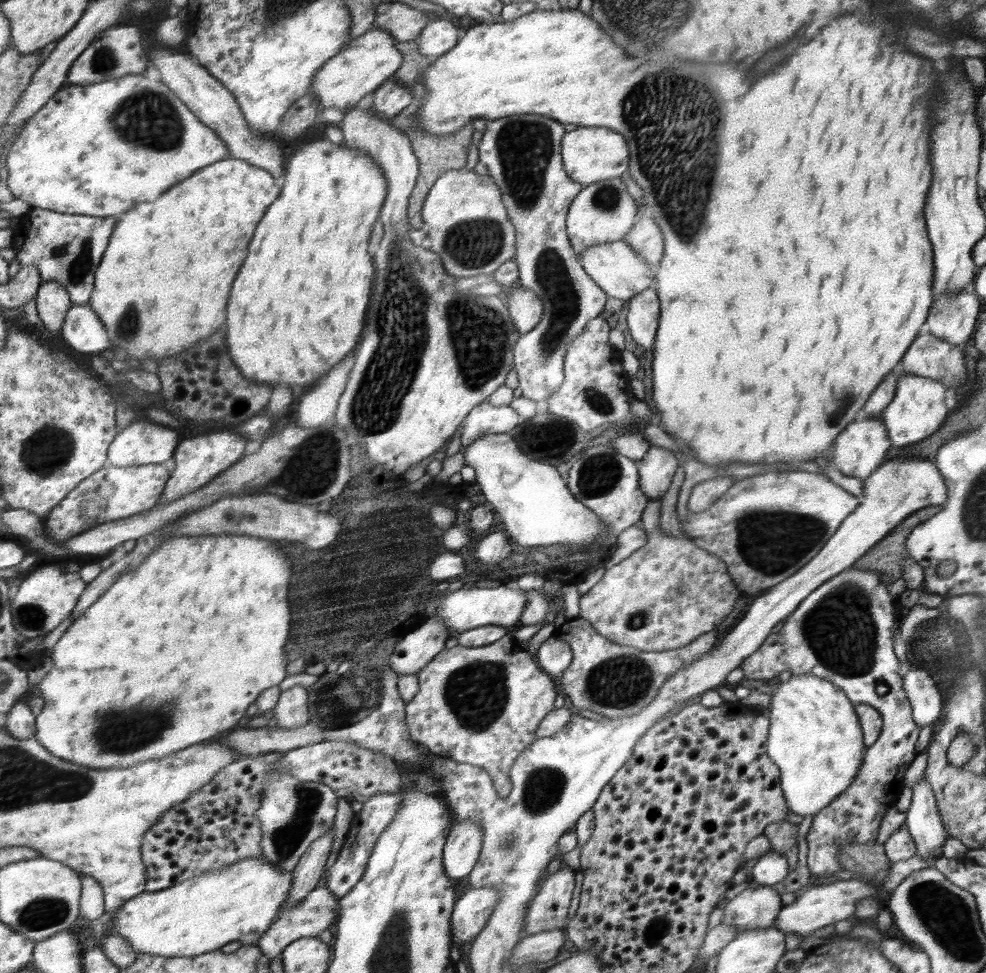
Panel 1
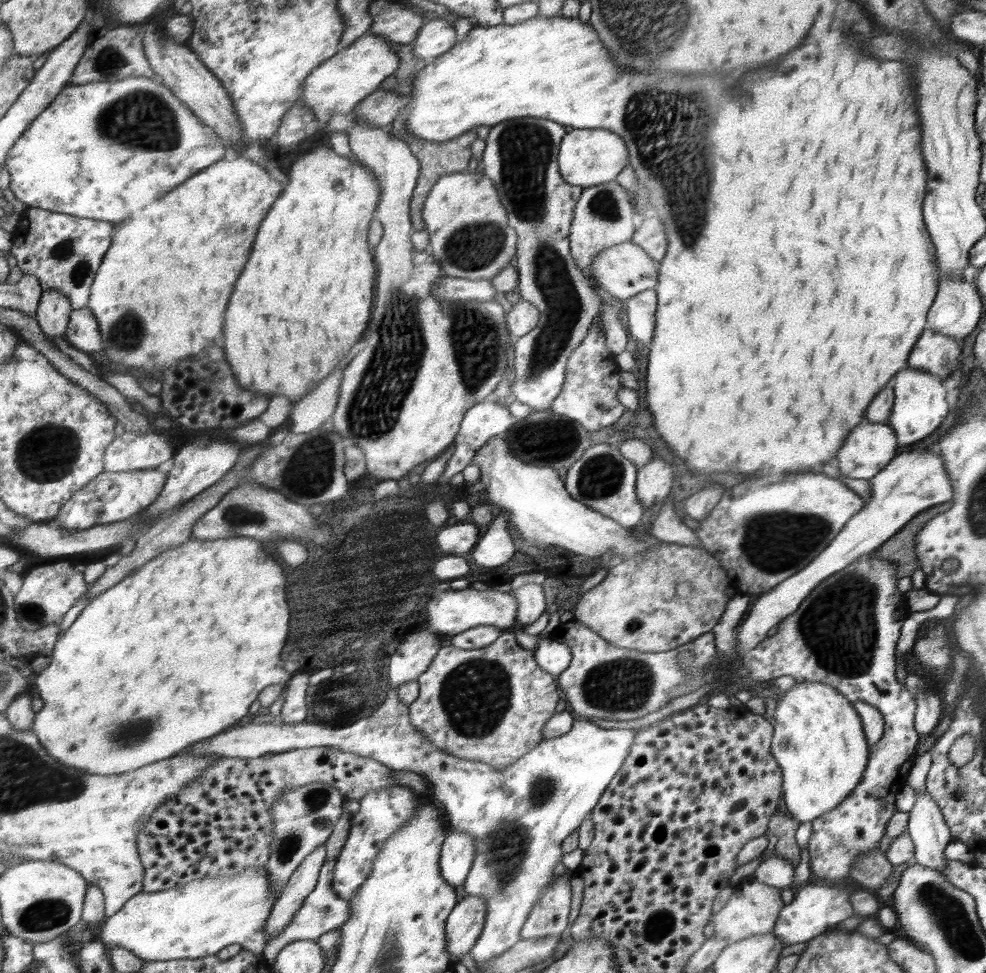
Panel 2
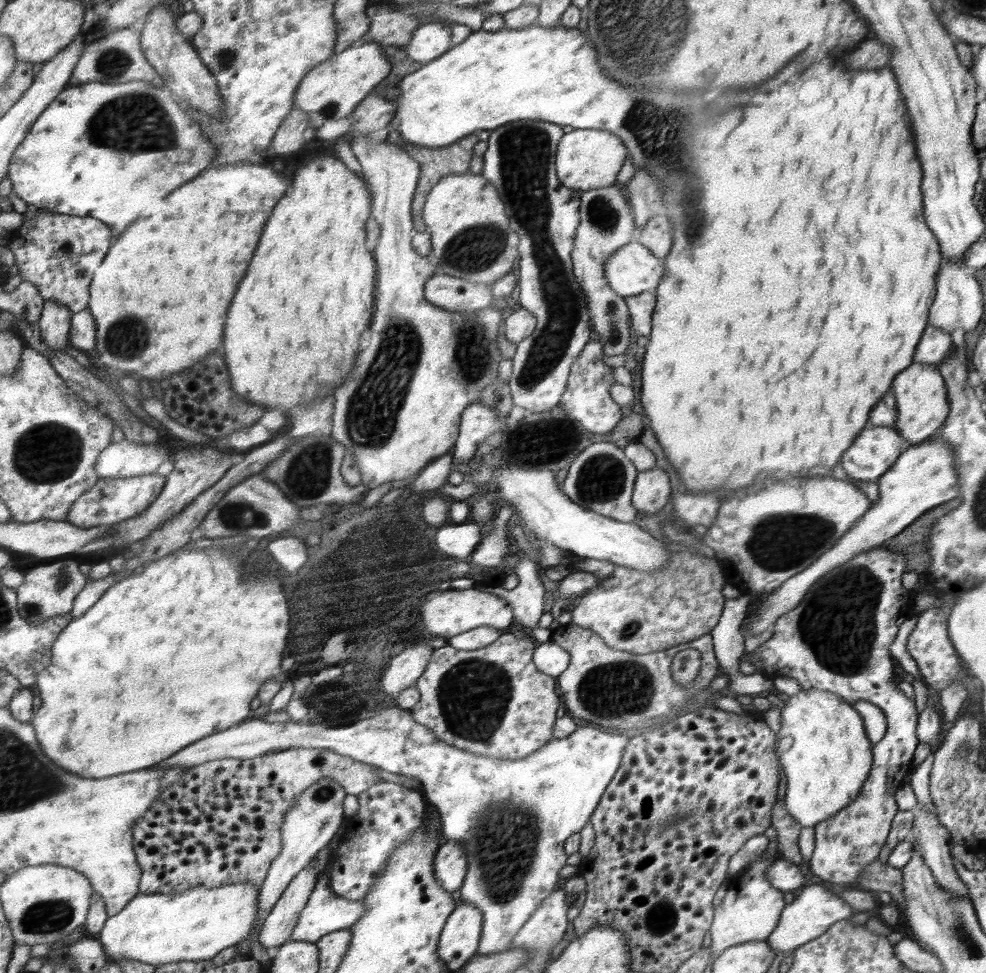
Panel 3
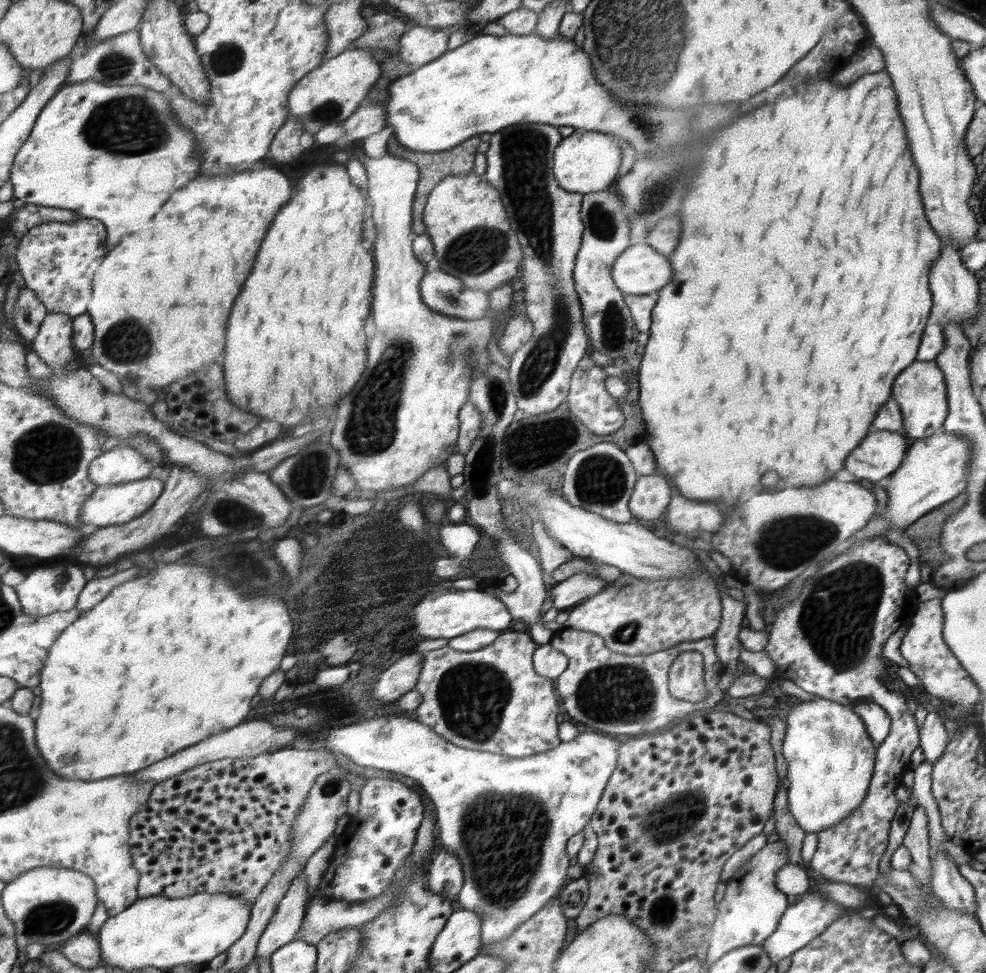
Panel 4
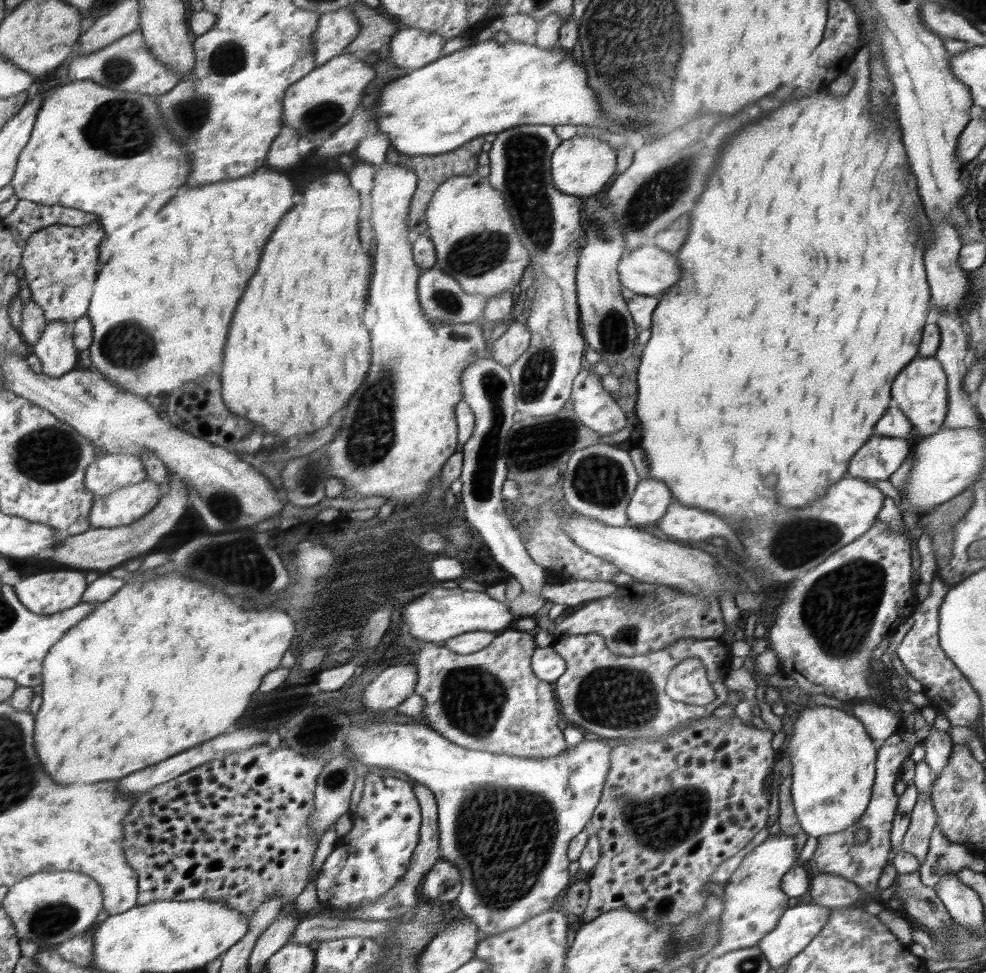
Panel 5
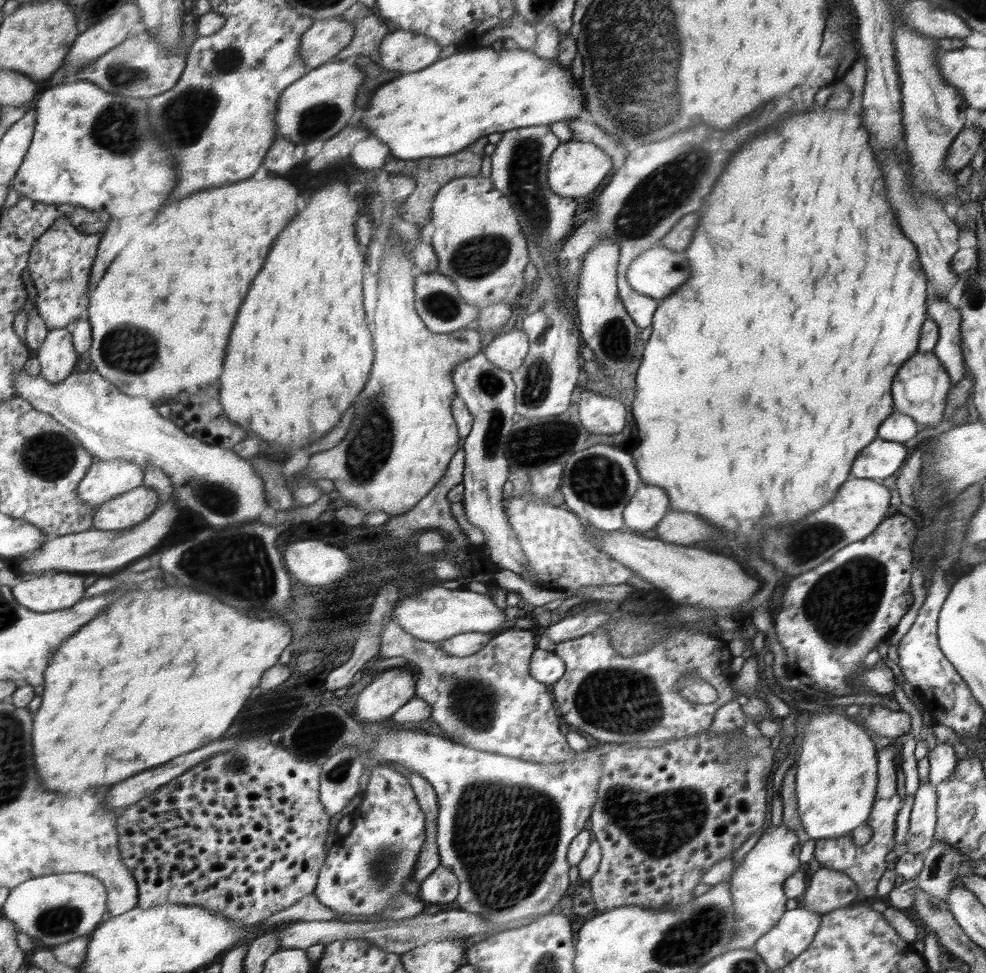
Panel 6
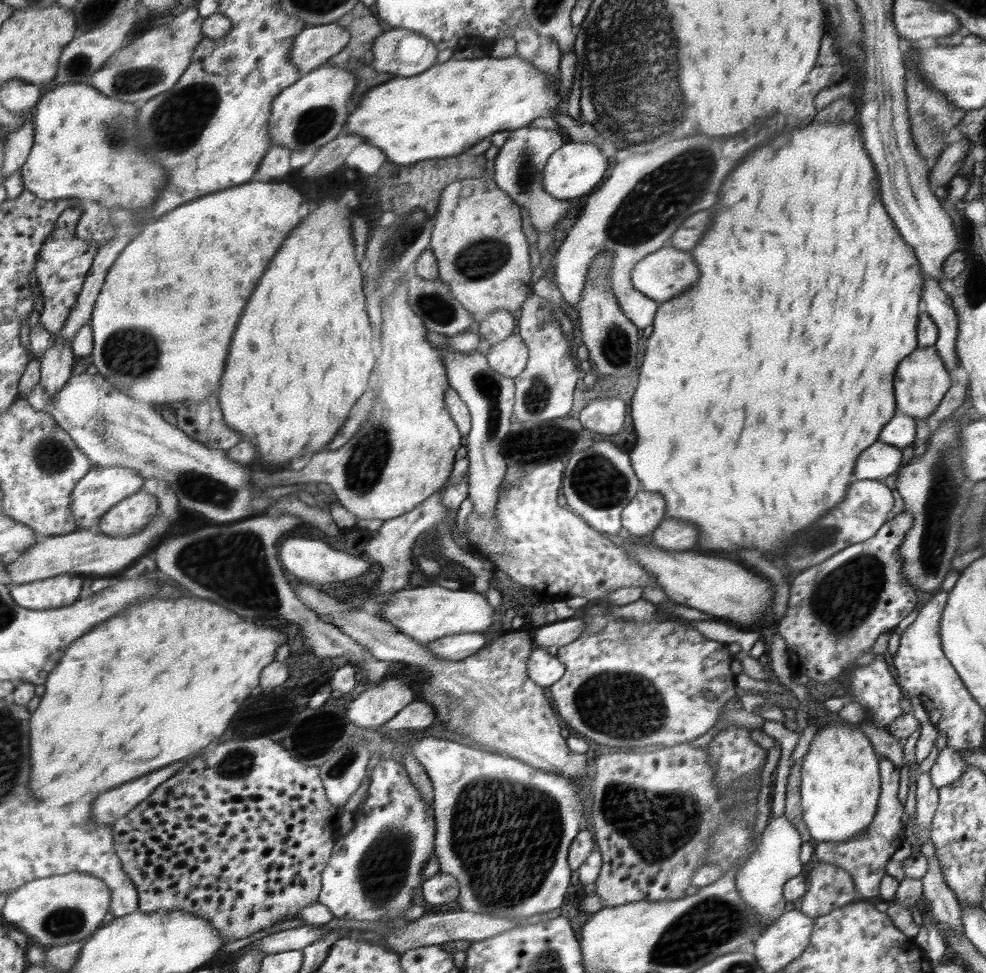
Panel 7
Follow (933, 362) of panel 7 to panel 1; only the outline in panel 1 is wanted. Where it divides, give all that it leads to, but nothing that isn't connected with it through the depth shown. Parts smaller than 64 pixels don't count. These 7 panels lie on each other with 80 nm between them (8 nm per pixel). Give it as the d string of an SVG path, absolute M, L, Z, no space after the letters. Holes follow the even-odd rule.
M910 374L900 377L893 399L881 414L881 420L886 426L892 447L920 442L934 434L944 424L950 411L944 403L946 390L946 386L941 382L926 377Z

